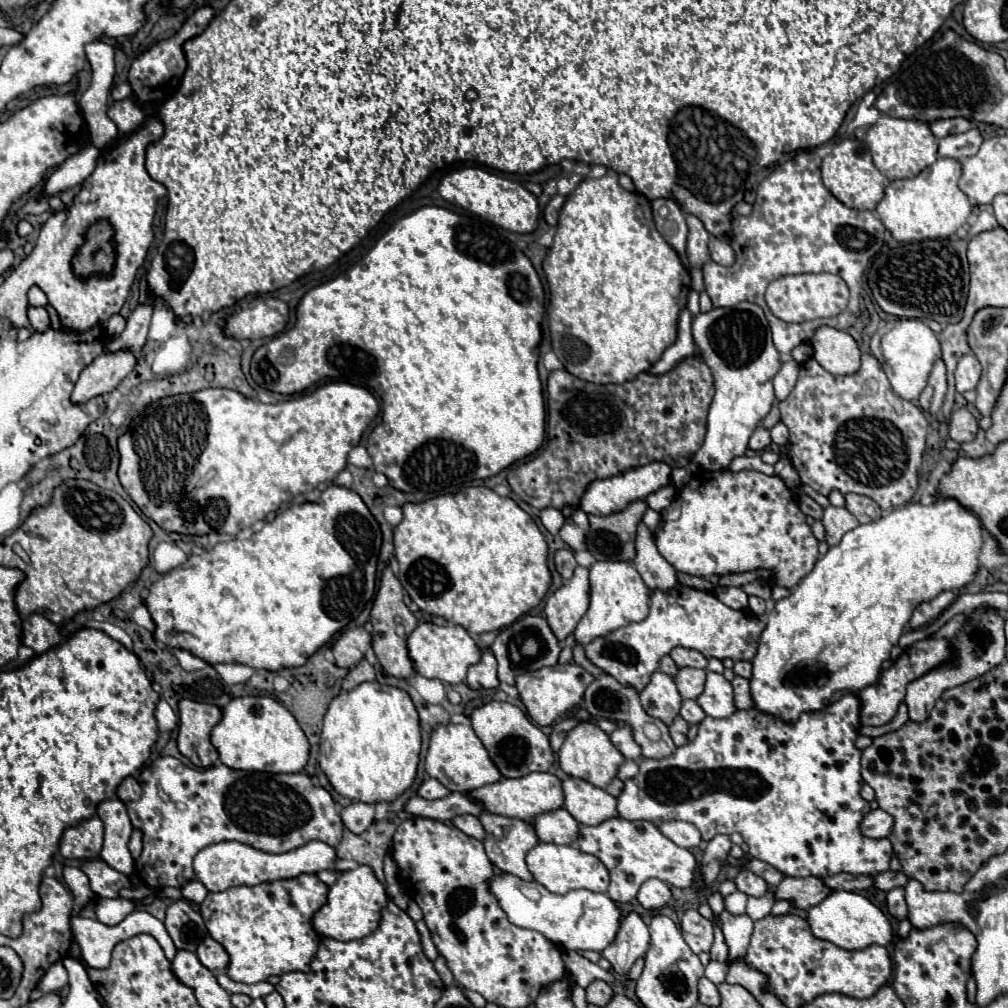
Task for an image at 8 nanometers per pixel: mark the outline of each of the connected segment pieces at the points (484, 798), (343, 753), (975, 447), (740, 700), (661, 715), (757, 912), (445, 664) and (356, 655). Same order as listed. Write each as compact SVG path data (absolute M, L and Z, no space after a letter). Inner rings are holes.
M530 773L526 777L520 777L520 779L500 779L496 783L490 783L490 785L484 785L480 789L470 791L468 797L472 801L480 803L490 813L514 817L514 819L522 819L522 821L528 821L528 819L536 817L538 813L560 809L562 801L564 801L560 779L552 773Z
M368 681L368 683L360 683L352 691L342 691L338 697L332 699L320 735L318 763L320 769L326 773L328 781L332 783L332 787L340 795L354 801L380 803L380 801L396 799L414 783L420 751L421 731L418 711L410 695L398 687L382 687L378 681Z
M980 429L980 433L976 435L976 439L974 441L970 441L970 443L962 443L960 445L962 447L962 451L968 455L968 457L984 457L986 455L986 439L984 439L984 431Z
M734 677L732 687L734 687L734 705L736 705L736 709L752 709L754 703L752 703L752 697L750 697L748 679Z
M656 671L650 677L650 683L640 691L642 707L656 719L662 719L666 725L672 723L672 719L680 711L682 697L676 689L676 683L670 675Z
M768 891L764 897L756 899L756 897L748 897L748 911L746 915L752 919L752 921L758 921L758 919L764 919L770 909L774 905L774 895Z
M418 623L418 627L408 635L408 655L414 663L414 671L422 677L438 677L448 685L458 685L466 679L466 671L470 665L480 661L480 649L468 635L468 631L460 625L438 627L434 623Z
M354 627L354 629L346 629L344 633L338 635L338 639L332 645L332 653L336 659L338 667L354 667L366 653L366 649L370 647L370 633L364 631L362 627Z

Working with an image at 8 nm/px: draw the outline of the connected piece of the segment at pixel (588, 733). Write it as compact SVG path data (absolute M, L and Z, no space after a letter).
M580 721L564 739L562 749L558 751L558 763L560 769L570 775L570 777L578 777L584 779L600 789L606 789L606 785L616 777L620 763L624 761L622 753L610 743L610 737L596 725L590 721Z

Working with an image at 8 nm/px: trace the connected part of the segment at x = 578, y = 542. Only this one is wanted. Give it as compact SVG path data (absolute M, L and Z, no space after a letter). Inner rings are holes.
M576 509L564 523L564 527L560 529L560 537L566 545L570 545L570 549L578 551L578 549L586 549L584 545L584 535L588 531L588 515L582 509Z

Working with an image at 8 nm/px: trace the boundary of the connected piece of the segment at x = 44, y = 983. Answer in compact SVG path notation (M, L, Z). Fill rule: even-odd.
M54 963L54 965L46 971L44 977L40 979L38 989L42 989L42 993L52 993L52 991L62 989L66 983L68 983L68 973L66 973L64 965L62 965L62 963Z

